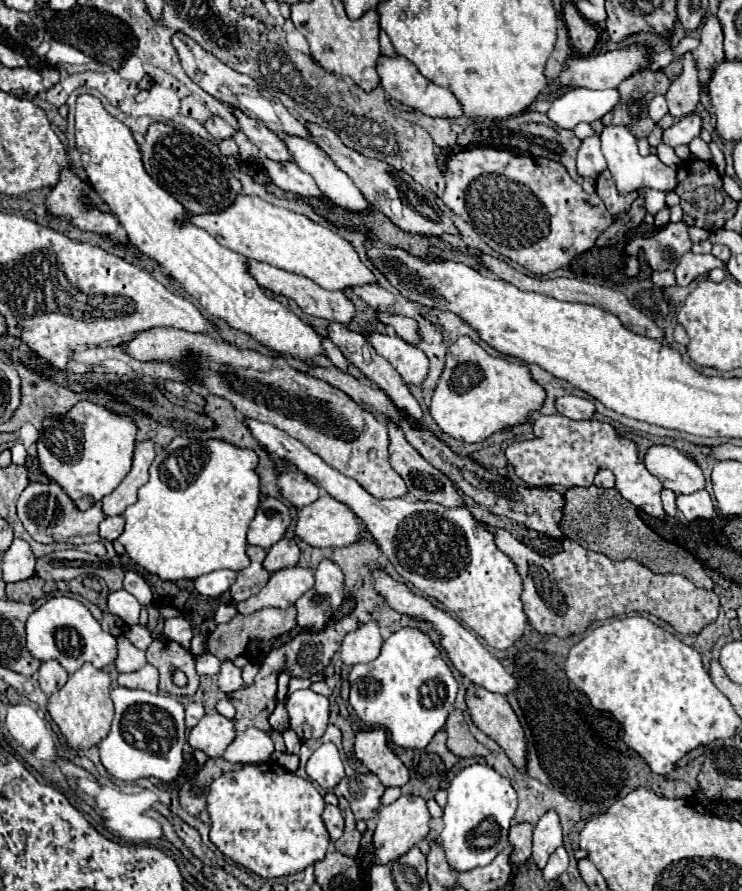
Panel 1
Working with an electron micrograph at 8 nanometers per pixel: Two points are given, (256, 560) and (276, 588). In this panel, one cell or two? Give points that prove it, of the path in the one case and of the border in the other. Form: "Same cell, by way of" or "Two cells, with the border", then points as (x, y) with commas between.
Two cells, with the border (235, 603), (243, 602), (258, 594), (266, 586), (271, 573)

